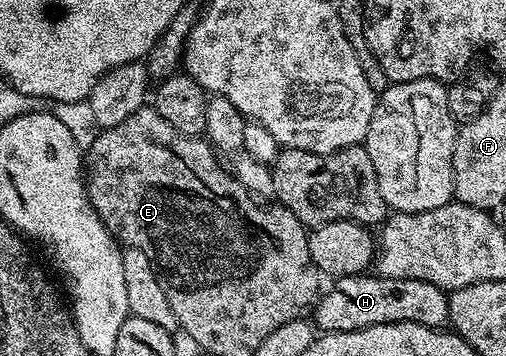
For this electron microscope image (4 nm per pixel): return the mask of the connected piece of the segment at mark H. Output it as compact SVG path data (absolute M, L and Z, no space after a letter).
M376 273L342 275L338 291L329 291L320 296L317 307L316 326L322 332L358 331L371 325L384 323L423 323L437 327L449 318L449 301L446 292L427 281L414 279L387 279Z

